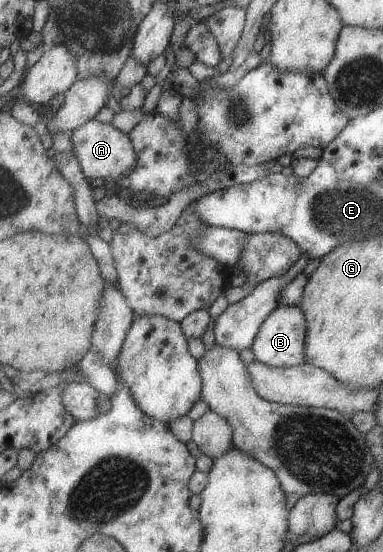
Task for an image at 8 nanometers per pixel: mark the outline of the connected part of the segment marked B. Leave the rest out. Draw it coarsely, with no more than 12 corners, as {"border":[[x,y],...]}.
{"border":[[278,305],[251,348],[267,366],[305,362],[299,305]]}

